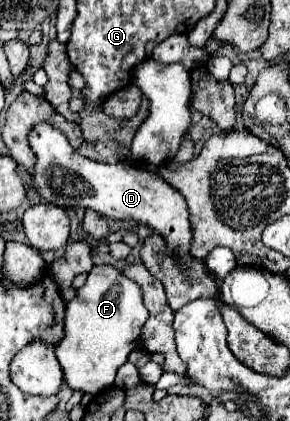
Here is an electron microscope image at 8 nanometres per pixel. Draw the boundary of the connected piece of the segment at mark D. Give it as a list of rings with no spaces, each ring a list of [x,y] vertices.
[[[37,123],[37,127],[29,131],[29,147],[35,153],[29,187],[37,191],[41,199],[65,209],[83,207],[95,209],[111,219],[133,219],[139,225],[163,235],[169,251],[181,259],[181,265],[185,263],[183,257],[189,253],[191,243],[187,203],[179,191],[161,179],[161,175],[137,169],[133,161],[121,161],[115,165],[91,161],[79,155],[69,145],[65,135],[47,123]]]

